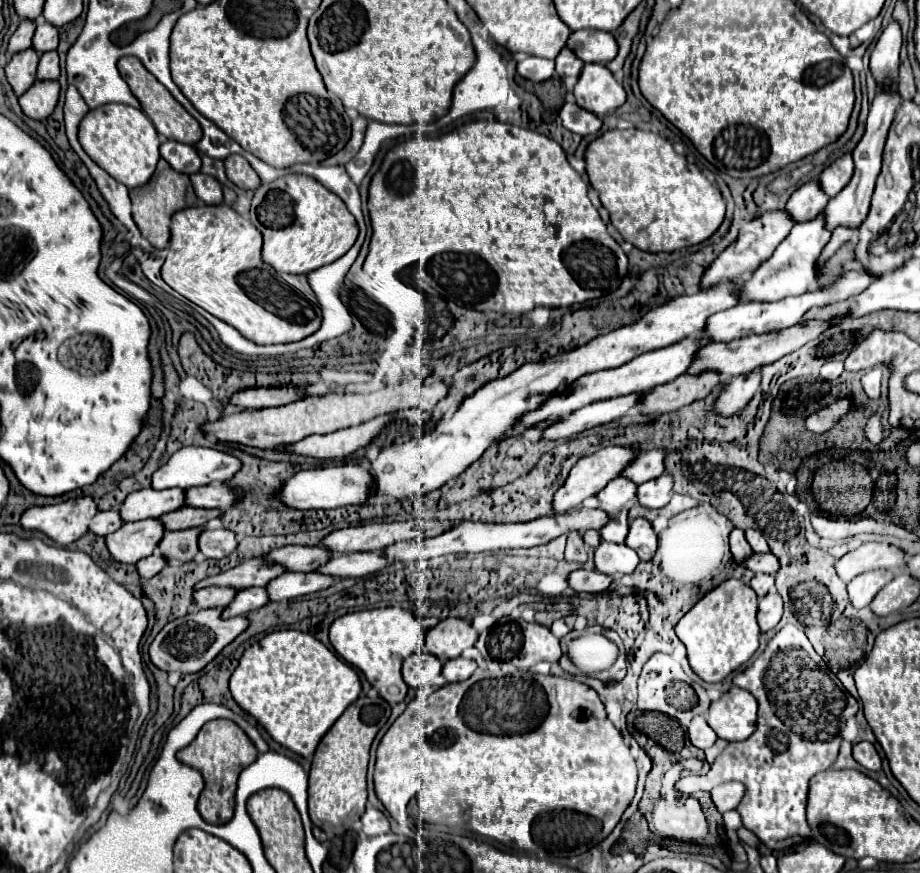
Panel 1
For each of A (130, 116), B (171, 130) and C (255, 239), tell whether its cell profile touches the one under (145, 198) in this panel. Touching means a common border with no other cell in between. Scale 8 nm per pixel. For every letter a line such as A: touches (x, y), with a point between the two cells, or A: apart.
A: touches (149, 179)
B: apart
C: touches (171, 219)

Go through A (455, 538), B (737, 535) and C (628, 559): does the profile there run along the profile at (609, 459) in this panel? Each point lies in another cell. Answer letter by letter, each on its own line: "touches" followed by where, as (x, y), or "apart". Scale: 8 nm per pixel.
A: touches (567, 512)
B: apart
C: apart

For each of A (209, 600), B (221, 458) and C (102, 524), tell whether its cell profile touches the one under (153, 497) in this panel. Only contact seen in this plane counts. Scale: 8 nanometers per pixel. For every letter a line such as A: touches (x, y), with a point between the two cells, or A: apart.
A: apart
B: touches (167, 488)
C: touches (120, 516)

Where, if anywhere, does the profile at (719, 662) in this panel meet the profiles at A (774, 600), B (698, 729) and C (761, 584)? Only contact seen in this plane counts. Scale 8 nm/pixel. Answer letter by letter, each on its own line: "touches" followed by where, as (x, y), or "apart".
A: touches (757, 617)
B: apart
C: touches (754, 591)

